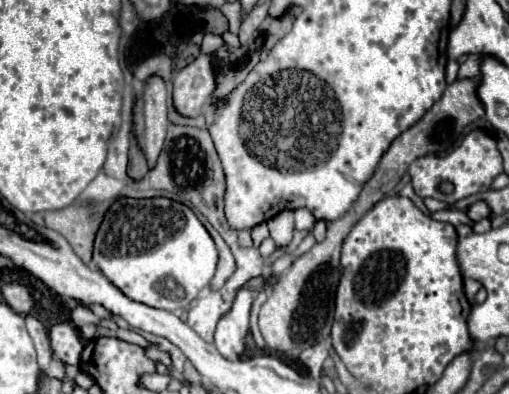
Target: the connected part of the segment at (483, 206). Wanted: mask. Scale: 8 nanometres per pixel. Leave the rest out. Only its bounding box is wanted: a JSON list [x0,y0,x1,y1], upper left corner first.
[466,201,490,222]

